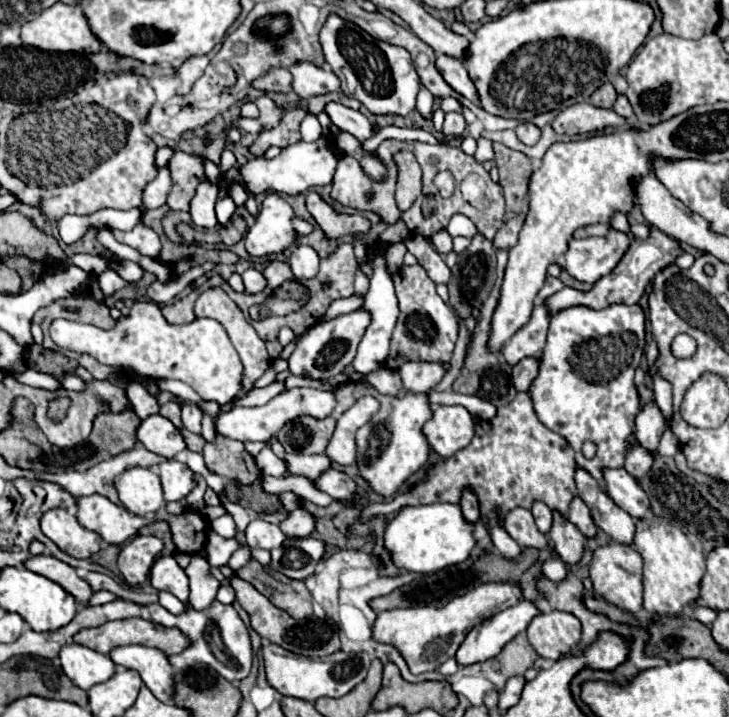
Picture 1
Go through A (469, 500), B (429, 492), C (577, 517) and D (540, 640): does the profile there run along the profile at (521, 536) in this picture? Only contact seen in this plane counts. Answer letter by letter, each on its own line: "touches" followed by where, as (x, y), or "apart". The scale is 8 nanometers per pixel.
A: apart
B: touches (513, 509)
C: apart
D: apart

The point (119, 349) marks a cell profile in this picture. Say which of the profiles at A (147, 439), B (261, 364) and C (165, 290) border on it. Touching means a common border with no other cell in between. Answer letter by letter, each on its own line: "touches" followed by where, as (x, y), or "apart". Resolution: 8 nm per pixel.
A: apart
B: touches (231, 344)
C: touches (153, 302)

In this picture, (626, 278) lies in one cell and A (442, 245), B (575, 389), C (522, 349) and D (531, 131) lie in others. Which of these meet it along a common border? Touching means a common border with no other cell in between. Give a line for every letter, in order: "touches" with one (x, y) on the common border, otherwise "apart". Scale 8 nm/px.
A: apart
B: touches (592, 308)
C: touches (546, 309)
D: apart

